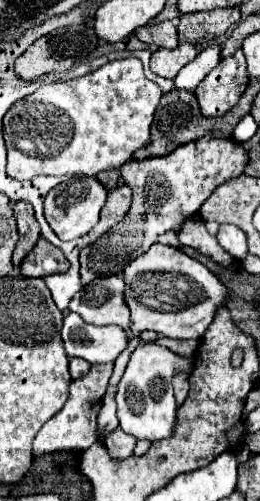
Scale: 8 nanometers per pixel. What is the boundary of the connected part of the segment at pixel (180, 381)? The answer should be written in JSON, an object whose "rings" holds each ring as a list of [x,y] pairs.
{"rings":[[[176,373],[173,377],[173,387],[174,387],[174,395],[178,406],[180,407],[189,392],[189,375],[186,373]]]}

